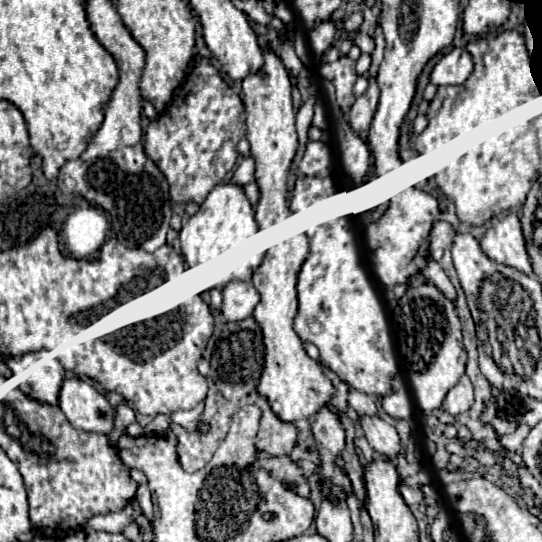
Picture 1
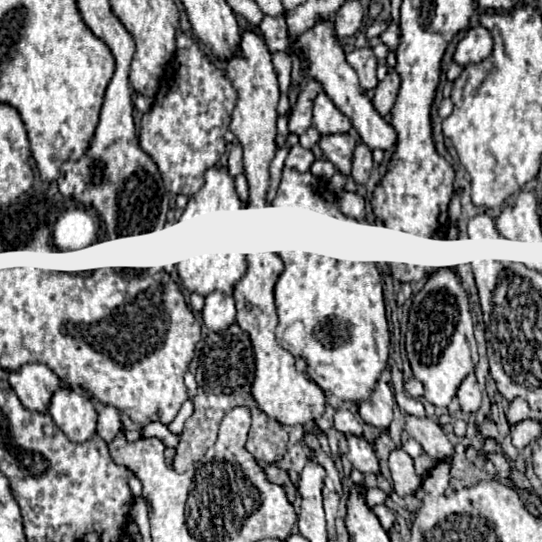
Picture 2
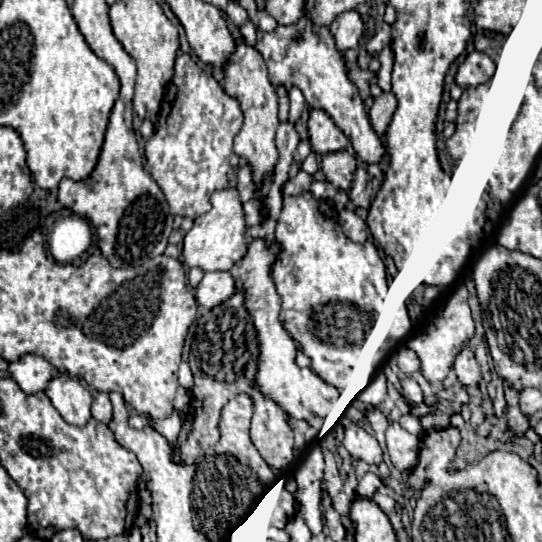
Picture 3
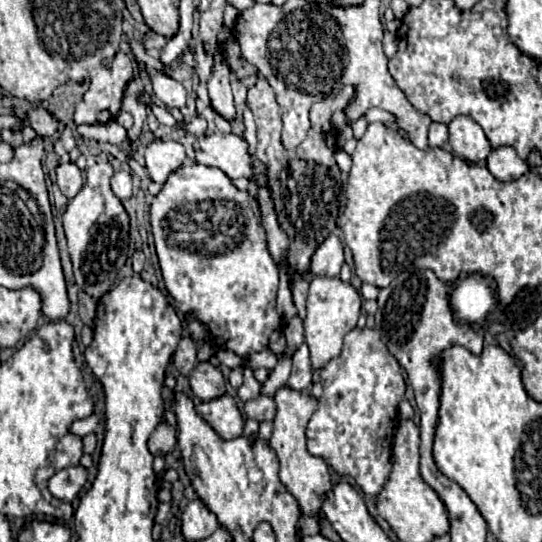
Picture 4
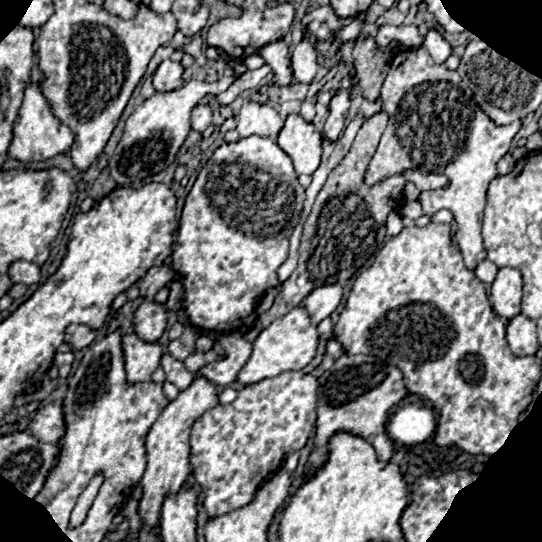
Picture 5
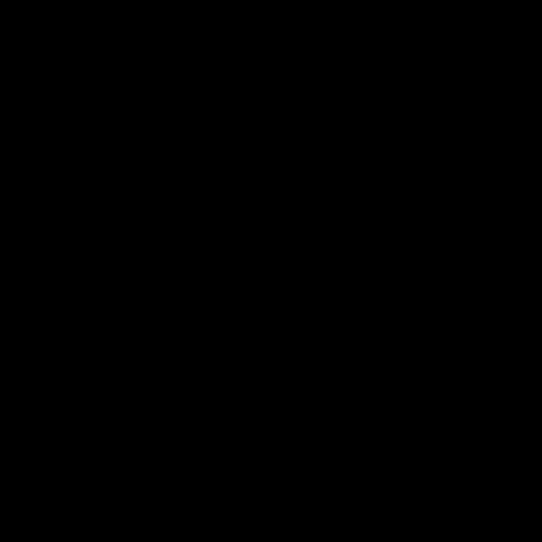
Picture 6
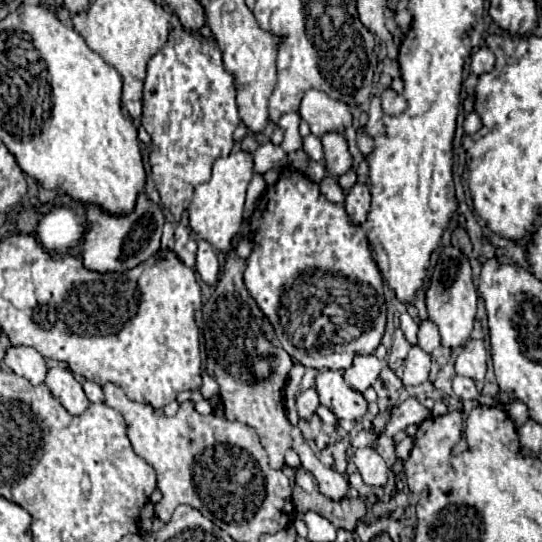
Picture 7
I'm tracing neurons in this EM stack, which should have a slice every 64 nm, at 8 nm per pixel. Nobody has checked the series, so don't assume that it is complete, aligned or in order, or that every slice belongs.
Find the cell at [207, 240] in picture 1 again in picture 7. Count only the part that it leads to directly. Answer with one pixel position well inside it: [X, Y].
[215, 215]

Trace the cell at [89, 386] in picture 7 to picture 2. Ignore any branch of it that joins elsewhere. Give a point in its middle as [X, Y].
[109, 425]

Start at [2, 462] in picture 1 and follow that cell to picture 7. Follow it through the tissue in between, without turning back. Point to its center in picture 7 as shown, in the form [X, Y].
[0, 528]

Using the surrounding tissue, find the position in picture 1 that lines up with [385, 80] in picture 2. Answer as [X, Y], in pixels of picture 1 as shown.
[362, 95]

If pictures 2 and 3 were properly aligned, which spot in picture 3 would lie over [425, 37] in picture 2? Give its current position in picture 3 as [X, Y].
[420, 58]

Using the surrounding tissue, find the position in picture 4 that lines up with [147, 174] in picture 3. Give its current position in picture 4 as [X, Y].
[402, 367]

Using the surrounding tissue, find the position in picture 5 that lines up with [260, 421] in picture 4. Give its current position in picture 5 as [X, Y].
[169, 381]

